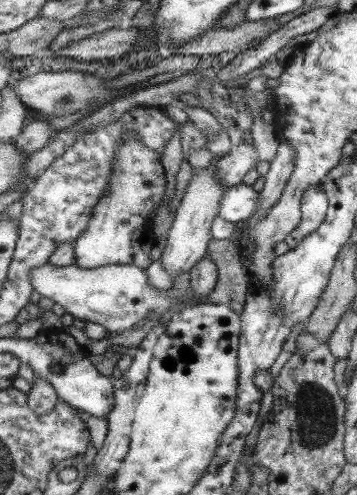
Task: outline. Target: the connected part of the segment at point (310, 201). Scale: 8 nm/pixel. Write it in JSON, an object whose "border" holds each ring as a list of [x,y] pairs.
{"border":[[[312,186],[306,190],[302,196],[302,223],[286,239],[290,249],[295,249],[303,241],[303,238],[313,233],[323,223],[329,206],[326,193],[318,186]]]}

